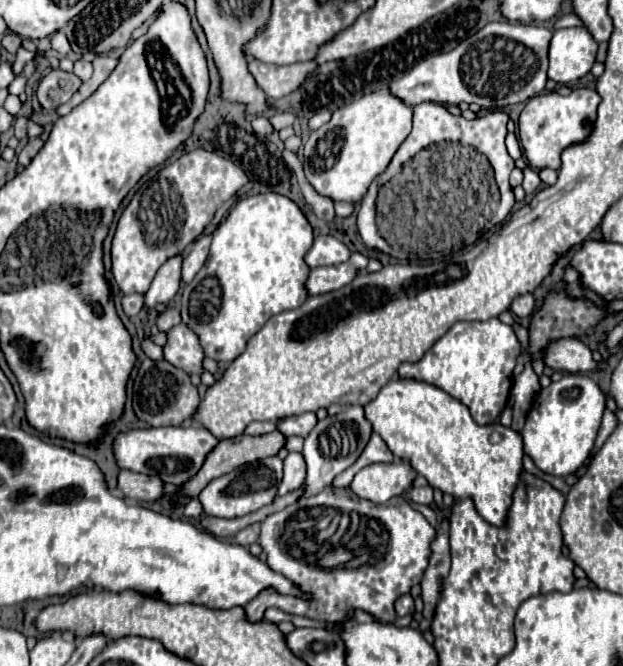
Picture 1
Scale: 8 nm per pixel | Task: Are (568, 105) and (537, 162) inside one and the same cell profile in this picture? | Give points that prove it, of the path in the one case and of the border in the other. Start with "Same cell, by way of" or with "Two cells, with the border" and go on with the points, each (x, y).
Same cell, by way of (562, 108), (562, 125), (552, 131)

